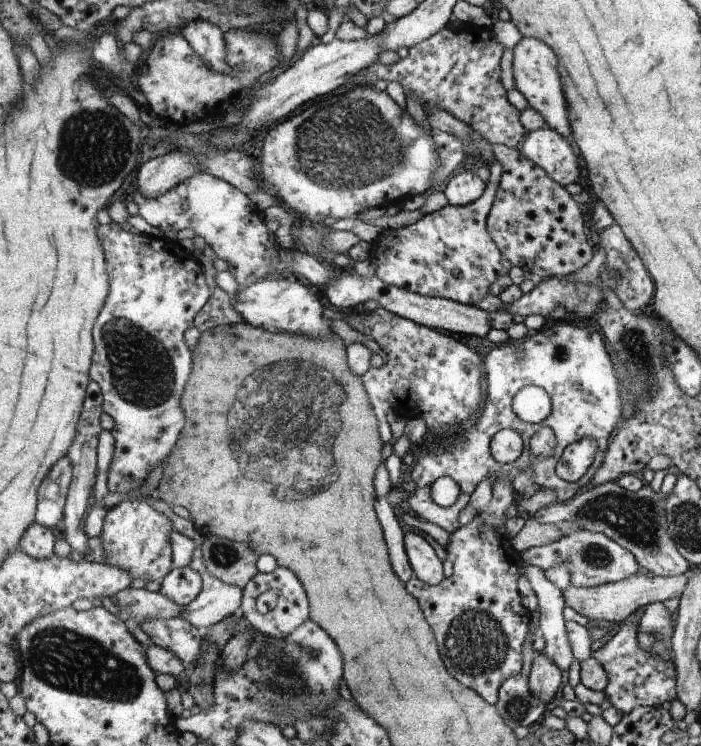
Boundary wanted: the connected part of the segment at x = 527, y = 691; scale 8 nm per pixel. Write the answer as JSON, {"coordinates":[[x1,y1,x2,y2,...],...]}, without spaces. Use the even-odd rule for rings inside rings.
{"coordinates":[[519,673,506,680,500,691,496,707,512,729,535,724,547,709,531,692,529,681,529,675]]}

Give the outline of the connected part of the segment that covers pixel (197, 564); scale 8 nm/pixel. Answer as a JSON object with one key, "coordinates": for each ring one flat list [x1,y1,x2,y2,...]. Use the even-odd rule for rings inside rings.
{"coordinates":[[196,531,192,539,195,542,195,552,188,567,201,574,203,588,193,602,181,607,179,617,187,619,196,627,213,628,217,623,241,611,244,590,224,583,207,571,200,548,204,538]]}

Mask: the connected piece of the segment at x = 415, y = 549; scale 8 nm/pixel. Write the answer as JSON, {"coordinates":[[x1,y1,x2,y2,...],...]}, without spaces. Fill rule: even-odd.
{"coordinates":[[406,532,404,543,415,576,430,585,441,584,446,579,443,561,435,554,435,548,421,534]]}

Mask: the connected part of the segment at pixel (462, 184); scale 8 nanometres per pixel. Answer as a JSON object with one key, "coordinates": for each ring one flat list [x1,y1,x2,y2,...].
{"coordinates":[[463,168,454,174,442,188,451,205,471,204,483,196,486,191,486,183,475,176,463,171]]}

